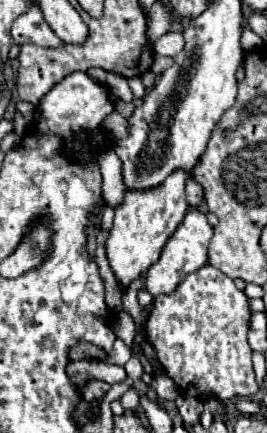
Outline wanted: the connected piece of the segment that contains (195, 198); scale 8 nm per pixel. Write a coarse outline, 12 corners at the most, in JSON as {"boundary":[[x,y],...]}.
{"boundary":[[192,177],[186,181],[186,199],[190,207],[198,207],[204,191]]}

